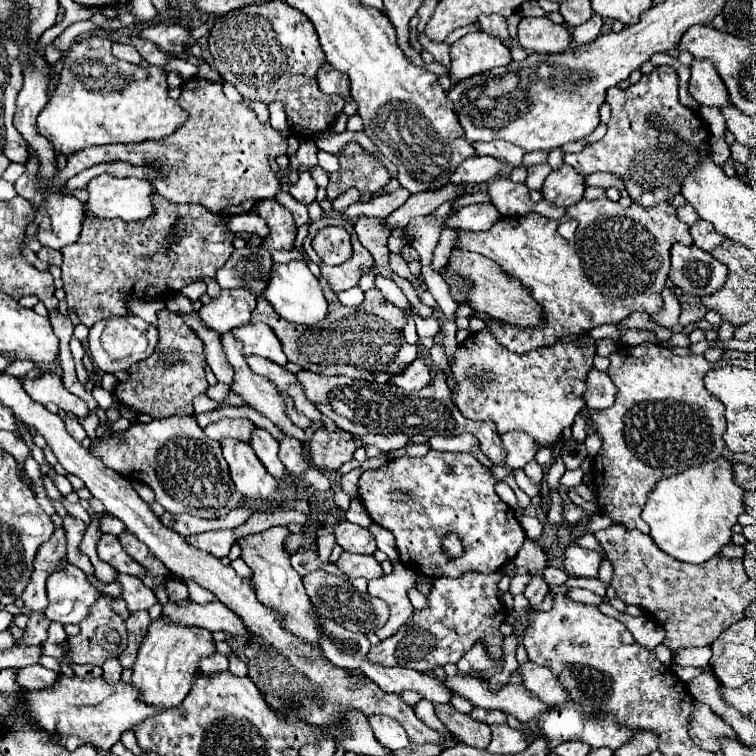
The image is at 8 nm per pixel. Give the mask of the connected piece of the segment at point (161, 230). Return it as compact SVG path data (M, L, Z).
M155 194L153 204L157 214L143 220L143 222L123 222L121 218L111 220L85 220L81 236L75 244L61 248L63 264L61 264L61 278L65 282L67 306L73 308L81 322L91 328L95 322L111 316L127 316L127 298L137 300L155 300L161 298L165 292L177 292L185 284L199 280L203 276L215 278L219 266L227 262L233 252L233 238L235 234L229 232L227 222L221 220L217 214L209 212L203 206L191 204L173 204L167 202L163 196Z

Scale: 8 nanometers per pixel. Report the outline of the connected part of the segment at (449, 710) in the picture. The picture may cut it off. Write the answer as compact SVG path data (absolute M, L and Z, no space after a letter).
M435 704L437 718L445 724L445 728L459 738L463 744L473 748L487 748L491 742L491 730L483 722L475 722L469 714L457 712L451 704Z

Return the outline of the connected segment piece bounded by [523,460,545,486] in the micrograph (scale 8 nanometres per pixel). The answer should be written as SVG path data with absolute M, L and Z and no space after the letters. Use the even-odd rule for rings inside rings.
M533 460L533 462L529 462L529 464L527 464L523 470L525 470L525 474L529 476L529 480L531 480L531 482L537 482L537 486L543 482L545 472L543 472L543 468L541 468L541 466L539 466L535 460Z

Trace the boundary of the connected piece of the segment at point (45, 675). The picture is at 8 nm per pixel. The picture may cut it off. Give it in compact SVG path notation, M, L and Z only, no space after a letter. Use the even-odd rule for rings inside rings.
M39 664L21 668L21 670L15 670L15 676L17 676L15 680L19 680L19 686L23 686L25 690L41 690L47 684L51 686L59 678L57 672L47 670L43 666L39 666Z

